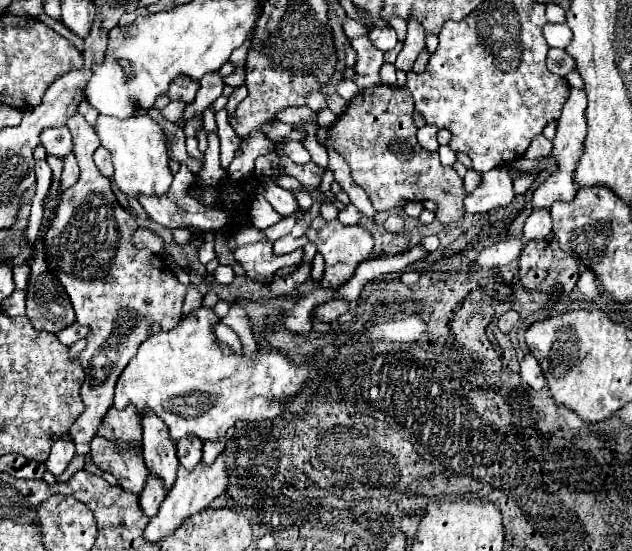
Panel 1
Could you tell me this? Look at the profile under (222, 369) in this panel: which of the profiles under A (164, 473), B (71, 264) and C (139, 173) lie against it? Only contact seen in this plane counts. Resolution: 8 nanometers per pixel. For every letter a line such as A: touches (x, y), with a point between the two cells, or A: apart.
A: touches (160, 421)
B: touches (125, 367)
C: apart

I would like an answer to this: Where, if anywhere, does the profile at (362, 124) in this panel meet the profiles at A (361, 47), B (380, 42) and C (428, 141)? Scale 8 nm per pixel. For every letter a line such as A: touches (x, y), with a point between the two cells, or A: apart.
A: touches (370, 87)
B: apart
C: touches (421, 145)

